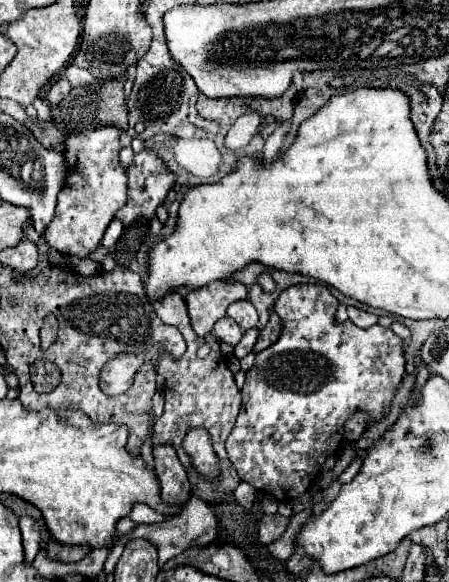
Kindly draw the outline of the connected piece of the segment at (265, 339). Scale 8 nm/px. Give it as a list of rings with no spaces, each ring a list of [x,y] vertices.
[[[271,314],[271,318],[269,318],[267,326],[265,326],[263,330],[259,330],[259,338],[257,338],[257,342],[255,342],[253,352],[259,352],[259,350],[263,350],[263,348],[271,346],[271,344],[279,338],[279,334],[281,334],[279,318],[277,318],[277,314]]]

